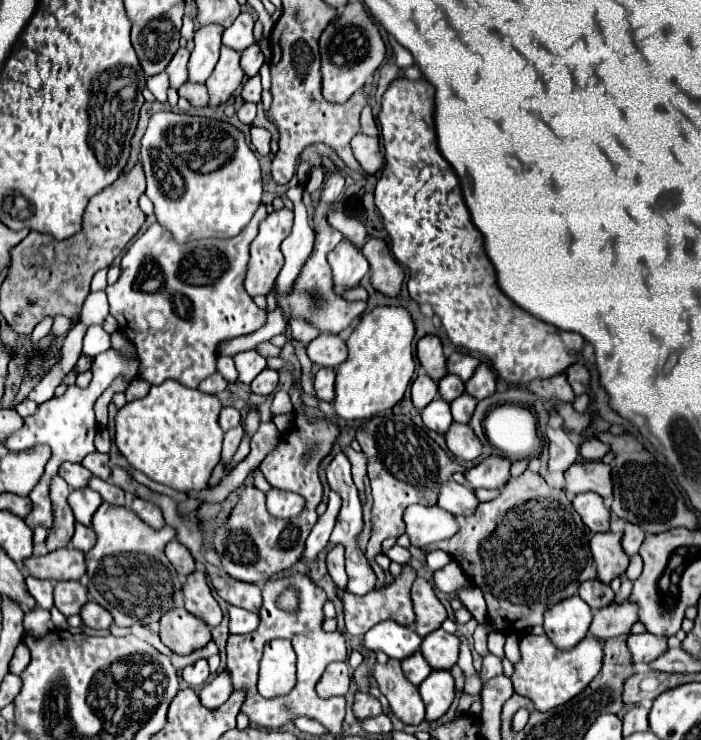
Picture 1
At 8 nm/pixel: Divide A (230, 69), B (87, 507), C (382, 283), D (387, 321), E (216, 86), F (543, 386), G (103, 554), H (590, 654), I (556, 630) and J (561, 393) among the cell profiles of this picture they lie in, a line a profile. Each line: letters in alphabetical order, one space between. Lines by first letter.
A E
B
C
D
F J
G
H
I

